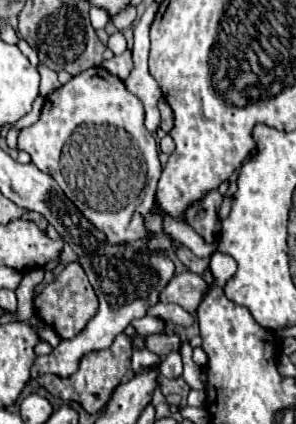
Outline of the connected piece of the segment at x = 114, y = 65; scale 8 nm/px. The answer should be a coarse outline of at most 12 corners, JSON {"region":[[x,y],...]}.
{"region":[[131,52],[115,56],[115,60],[103,60],[107,72],[121,80],[129,76],[133,62]]}

